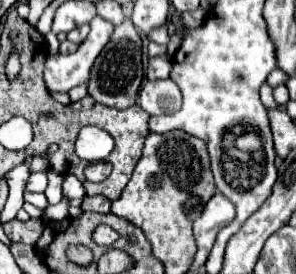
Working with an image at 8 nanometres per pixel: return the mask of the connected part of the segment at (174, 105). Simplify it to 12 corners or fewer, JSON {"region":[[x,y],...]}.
{"region":[[171,78],[147,80],[137,104],[149,114],[173,114],[181,92]]}

